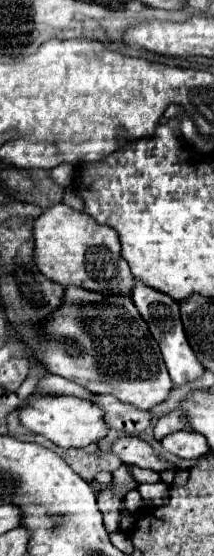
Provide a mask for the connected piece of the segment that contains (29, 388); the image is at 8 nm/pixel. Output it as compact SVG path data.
M34 363L34 367L30 369L30 373L28 373L28 379L18 387L18 391L16 391L16 395L20 397L20 399L26 399L28 395L32 395L34 393L34 389L36 389L36 381L38 381L38 375L40 373L44 373L46 369L40 365L40 363Z

